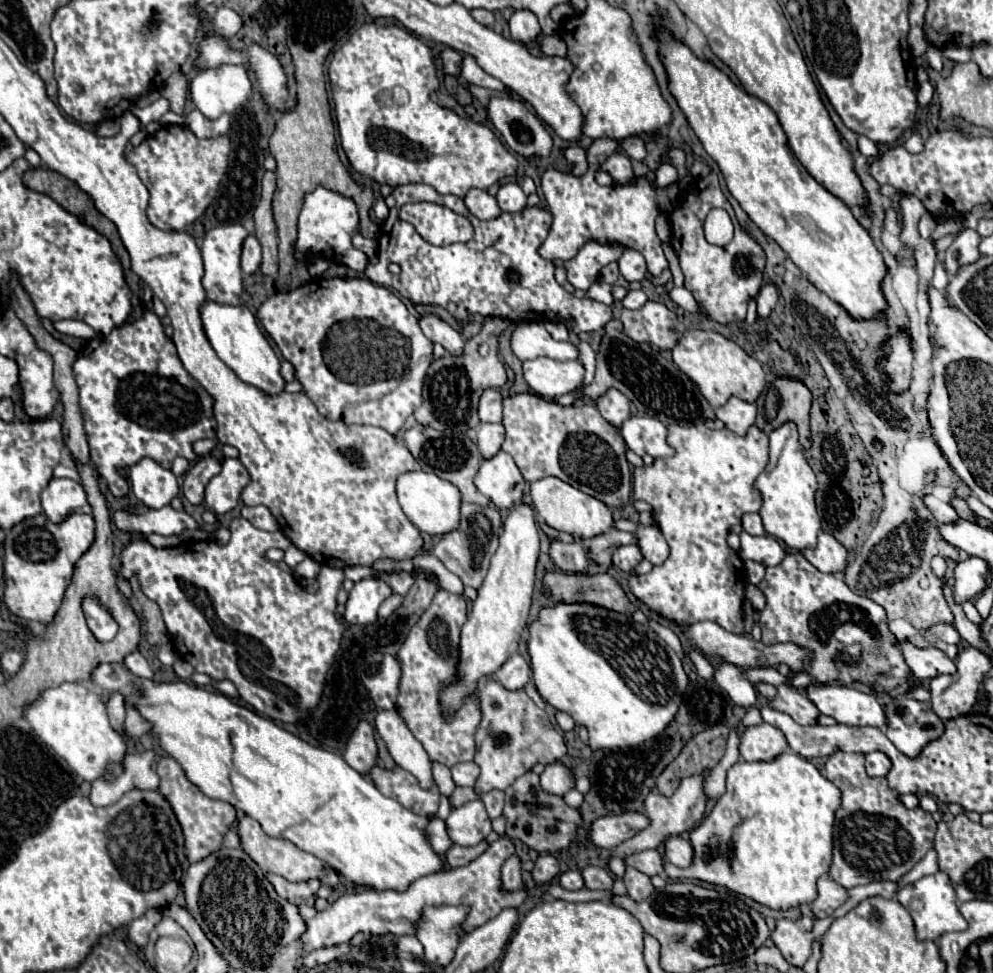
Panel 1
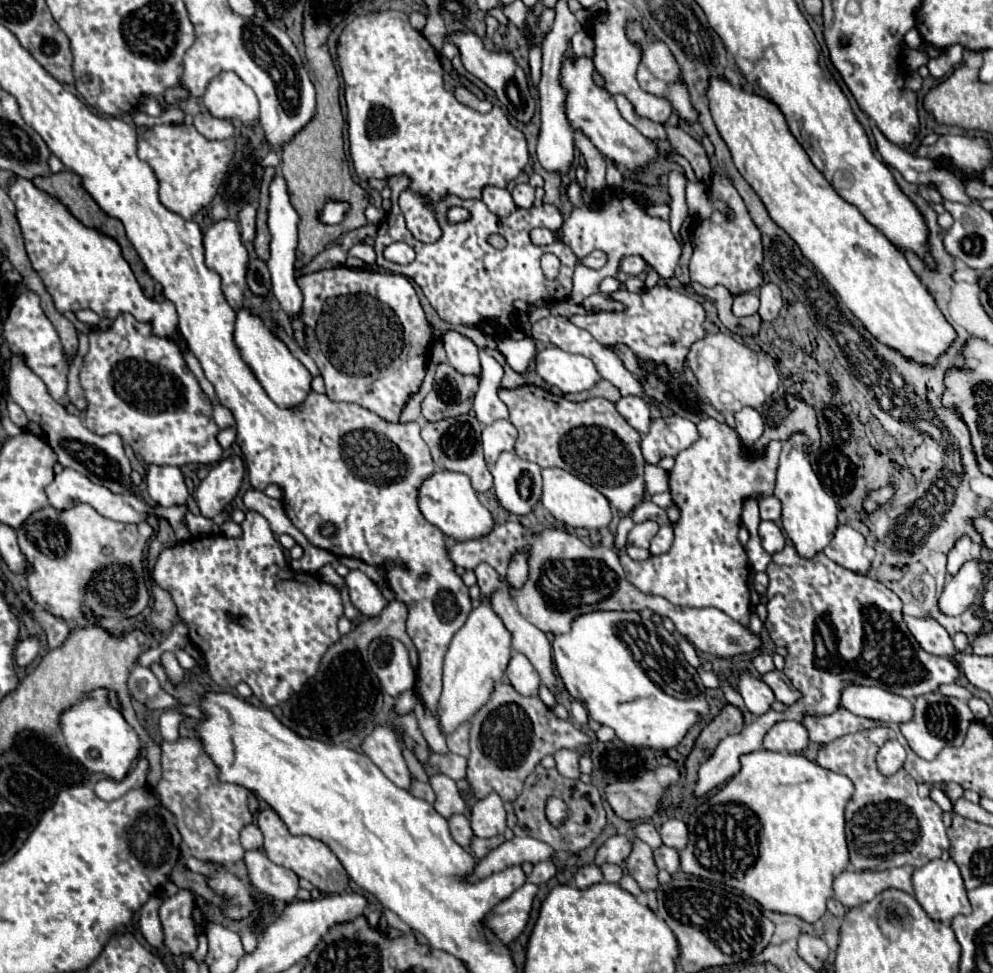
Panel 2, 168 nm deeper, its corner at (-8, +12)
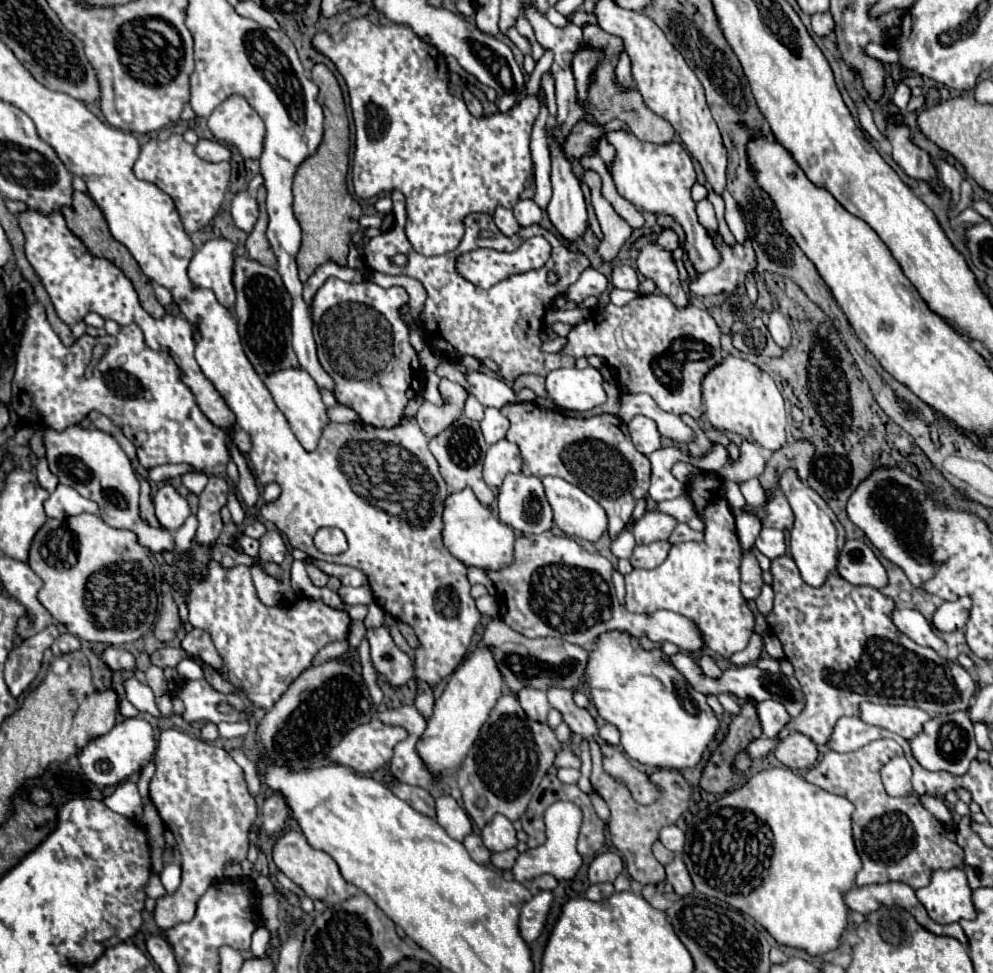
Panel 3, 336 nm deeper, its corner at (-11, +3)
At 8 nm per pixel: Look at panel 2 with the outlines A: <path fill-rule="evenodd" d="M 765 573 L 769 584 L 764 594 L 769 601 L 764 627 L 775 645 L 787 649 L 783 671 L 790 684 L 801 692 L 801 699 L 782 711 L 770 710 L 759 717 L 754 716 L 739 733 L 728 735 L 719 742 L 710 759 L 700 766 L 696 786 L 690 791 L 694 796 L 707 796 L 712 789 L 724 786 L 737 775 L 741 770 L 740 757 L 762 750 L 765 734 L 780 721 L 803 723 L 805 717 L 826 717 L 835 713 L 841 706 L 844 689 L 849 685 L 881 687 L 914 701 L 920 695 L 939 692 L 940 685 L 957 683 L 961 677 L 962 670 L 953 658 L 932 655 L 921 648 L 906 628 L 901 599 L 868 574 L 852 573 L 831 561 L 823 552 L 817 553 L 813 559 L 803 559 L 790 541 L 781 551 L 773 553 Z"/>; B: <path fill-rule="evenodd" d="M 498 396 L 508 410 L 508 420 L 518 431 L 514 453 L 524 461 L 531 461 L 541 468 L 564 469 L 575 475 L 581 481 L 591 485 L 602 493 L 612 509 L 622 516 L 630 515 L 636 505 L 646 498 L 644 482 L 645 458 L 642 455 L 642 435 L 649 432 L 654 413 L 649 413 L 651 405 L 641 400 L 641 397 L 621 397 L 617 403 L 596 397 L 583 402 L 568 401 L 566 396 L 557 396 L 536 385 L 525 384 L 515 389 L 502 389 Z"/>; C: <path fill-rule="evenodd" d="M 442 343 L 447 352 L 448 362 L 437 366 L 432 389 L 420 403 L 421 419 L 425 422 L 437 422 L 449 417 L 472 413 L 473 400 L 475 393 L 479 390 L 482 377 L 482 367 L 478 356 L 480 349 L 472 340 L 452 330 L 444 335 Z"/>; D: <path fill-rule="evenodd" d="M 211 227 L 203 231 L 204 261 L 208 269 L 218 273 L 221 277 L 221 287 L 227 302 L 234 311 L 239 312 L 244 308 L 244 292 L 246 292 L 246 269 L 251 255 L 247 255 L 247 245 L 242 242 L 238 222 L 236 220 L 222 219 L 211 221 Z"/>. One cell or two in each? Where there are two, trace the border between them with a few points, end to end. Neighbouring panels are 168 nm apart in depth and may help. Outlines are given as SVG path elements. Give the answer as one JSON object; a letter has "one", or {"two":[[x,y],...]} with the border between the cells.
{"A":"one","B":{"two":[[615,404],[616,410],[641,436]]},"C":{"two":[[447,362],[458,372],[479,378]]},"D":"one"}

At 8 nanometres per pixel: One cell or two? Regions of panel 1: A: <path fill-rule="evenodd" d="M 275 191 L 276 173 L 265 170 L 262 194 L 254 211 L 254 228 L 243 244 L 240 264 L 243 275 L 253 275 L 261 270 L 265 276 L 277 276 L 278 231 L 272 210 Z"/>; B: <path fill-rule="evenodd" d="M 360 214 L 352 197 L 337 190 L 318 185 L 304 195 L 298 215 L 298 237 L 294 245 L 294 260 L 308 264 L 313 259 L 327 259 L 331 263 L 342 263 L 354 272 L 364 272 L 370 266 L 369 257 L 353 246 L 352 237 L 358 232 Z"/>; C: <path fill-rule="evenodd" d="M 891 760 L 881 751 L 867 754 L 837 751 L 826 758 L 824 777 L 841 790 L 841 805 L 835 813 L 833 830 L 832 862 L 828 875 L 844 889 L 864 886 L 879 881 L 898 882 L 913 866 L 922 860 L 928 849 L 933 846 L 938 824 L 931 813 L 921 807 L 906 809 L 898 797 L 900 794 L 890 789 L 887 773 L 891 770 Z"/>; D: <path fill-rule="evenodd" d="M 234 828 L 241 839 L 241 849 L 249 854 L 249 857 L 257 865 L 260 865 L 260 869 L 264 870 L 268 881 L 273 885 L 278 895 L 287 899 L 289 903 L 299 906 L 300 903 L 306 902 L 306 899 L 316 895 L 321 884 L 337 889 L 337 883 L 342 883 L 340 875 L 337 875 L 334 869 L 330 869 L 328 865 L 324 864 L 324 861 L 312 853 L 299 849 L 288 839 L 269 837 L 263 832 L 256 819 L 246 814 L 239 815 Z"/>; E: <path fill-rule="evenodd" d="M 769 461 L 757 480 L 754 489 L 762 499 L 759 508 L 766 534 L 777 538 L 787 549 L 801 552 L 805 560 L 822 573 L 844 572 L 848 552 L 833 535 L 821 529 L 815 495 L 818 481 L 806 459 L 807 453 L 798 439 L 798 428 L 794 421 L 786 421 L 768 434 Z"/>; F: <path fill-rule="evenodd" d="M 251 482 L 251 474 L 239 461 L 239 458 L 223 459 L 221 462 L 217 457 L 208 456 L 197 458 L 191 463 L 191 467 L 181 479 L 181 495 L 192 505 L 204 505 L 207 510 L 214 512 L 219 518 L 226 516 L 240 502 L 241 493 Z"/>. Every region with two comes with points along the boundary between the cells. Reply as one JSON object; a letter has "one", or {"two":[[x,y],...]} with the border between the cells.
{"A":{"two":[[252,232],[261,248],[260,269]]},"B":"one","C":{"two":[[864,754],[863,765],[865,770],[871,776],[884,777]]},"D":{"two":[[266,873],[278,874],[290,881],[316,878],[322,883]]},"E":{"two":[[821,529],[817,534],[816,543],[812,547],[805,547],[799,551]]},"F":{"two":[[222,462],[217,473],[204,487],[204,504]]}}

